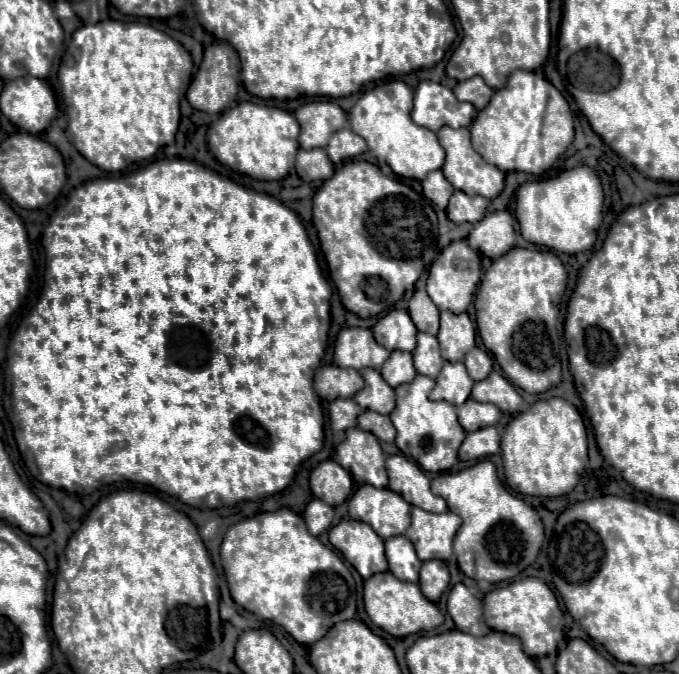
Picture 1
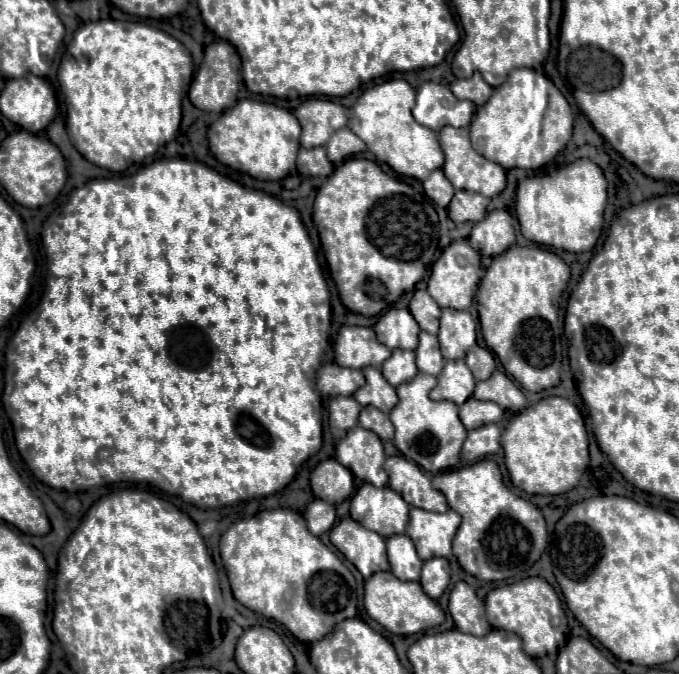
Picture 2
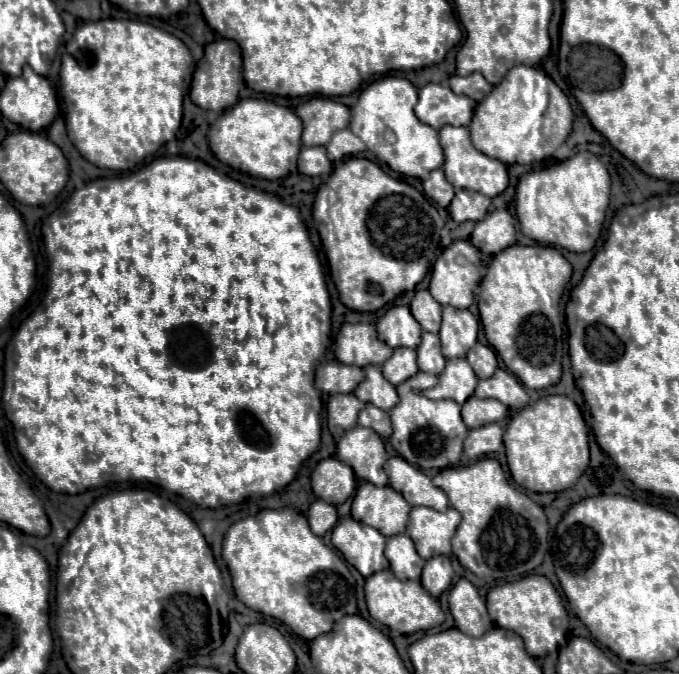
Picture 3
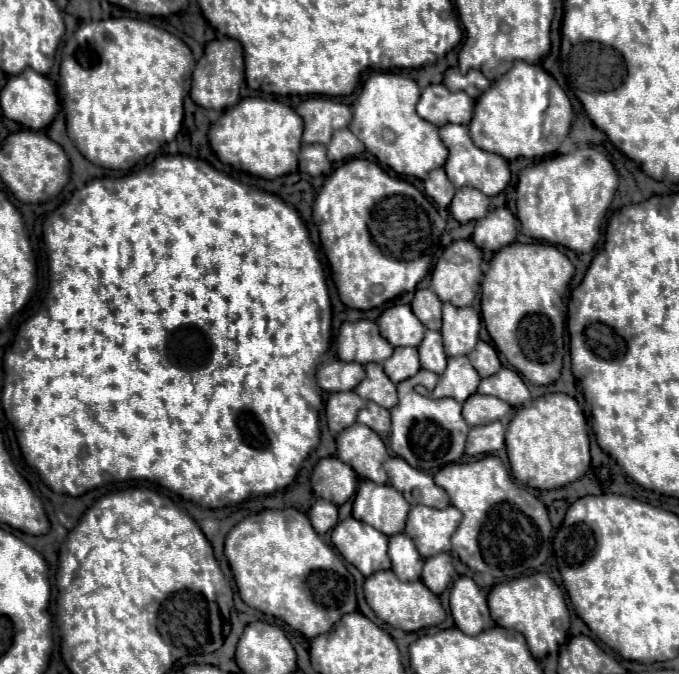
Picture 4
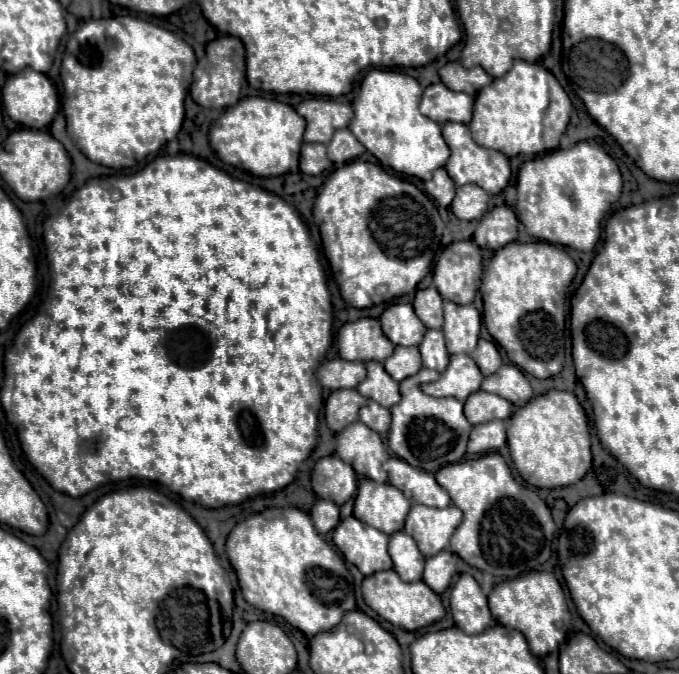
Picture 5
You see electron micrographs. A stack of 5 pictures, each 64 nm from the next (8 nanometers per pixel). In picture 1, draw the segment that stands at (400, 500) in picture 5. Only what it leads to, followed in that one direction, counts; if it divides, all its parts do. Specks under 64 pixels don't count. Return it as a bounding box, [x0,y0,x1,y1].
[348,484,412,540]

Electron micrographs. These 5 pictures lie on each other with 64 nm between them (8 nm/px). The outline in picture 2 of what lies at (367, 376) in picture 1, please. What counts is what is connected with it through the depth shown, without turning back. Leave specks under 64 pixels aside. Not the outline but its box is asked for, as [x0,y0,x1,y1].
[354,368,398,412]

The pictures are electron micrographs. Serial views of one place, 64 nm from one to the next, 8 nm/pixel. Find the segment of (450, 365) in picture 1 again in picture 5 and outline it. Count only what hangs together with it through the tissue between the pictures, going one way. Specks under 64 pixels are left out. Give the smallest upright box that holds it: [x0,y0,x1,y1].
[420,356,482,402]

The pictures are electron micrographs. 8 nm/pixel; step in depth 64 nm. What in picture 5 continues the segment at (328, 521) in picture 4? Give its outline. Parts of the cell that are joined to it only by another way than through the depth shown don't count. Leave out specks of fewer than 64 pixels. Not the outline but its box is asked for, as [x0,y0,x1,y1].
[310,500,340,534]

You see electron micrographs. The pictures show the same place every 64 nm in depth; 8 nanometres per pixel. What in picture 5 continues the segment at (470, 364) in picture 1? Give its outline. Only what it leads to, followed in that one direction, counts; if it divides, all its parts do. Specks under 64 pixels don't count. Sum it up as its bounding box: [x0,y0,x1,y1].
[472,338,502,376]

